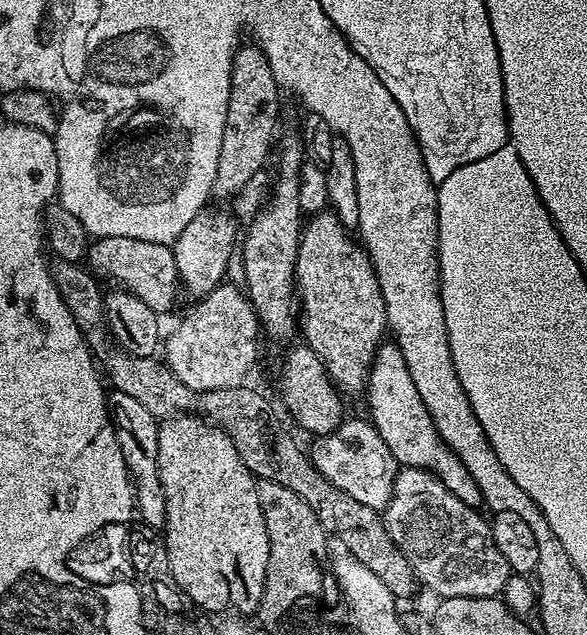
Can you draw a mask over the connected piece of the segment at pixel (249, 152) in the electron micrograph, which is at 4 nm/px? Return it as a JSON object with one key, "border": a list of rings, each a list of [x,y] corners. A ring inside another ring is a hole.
{"border":[[[243,44],[234,54],[234,66],[230,68],[230,98],[224,123],[224,143],[220,143],[220,163],[216,163],[216,183],[213,196],[234,197],[258,172],[270,153],[274,141],[274,128],[278,125],[278,112],[282,109],[282,97],[272,67],[257,44]]]}

